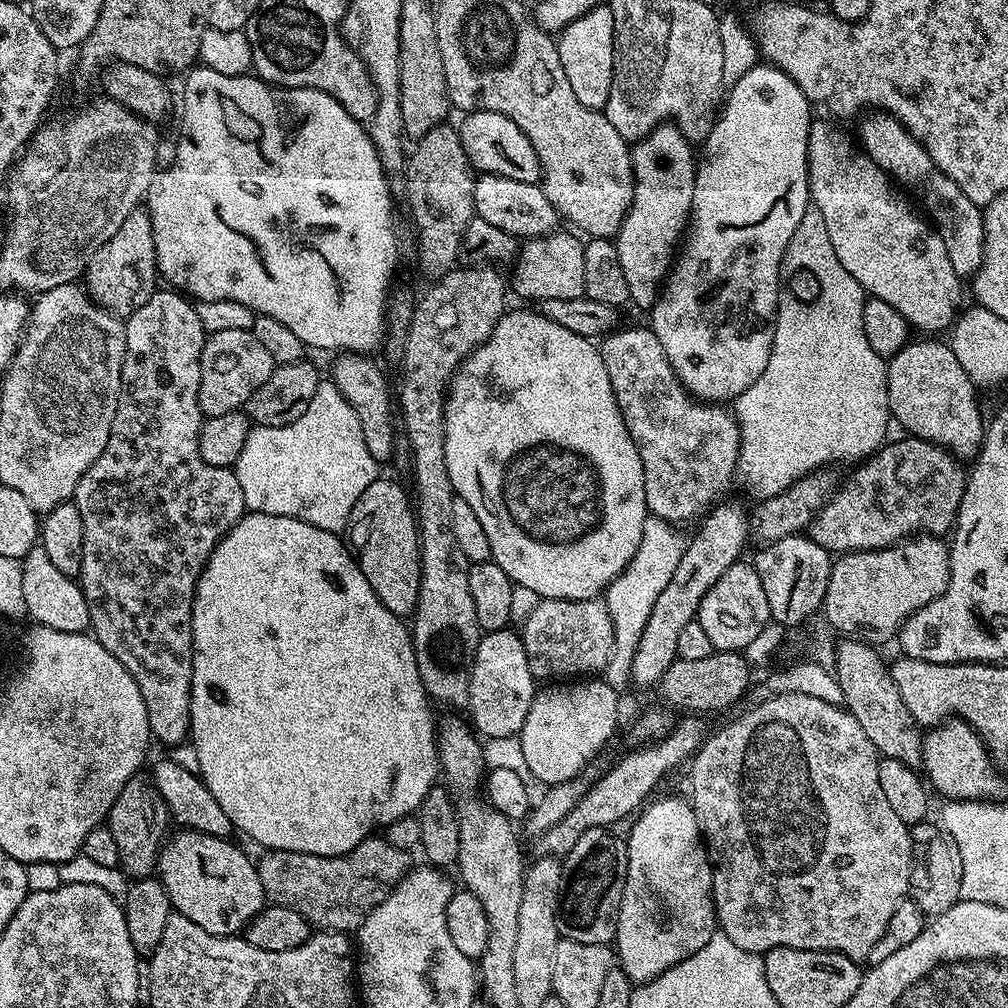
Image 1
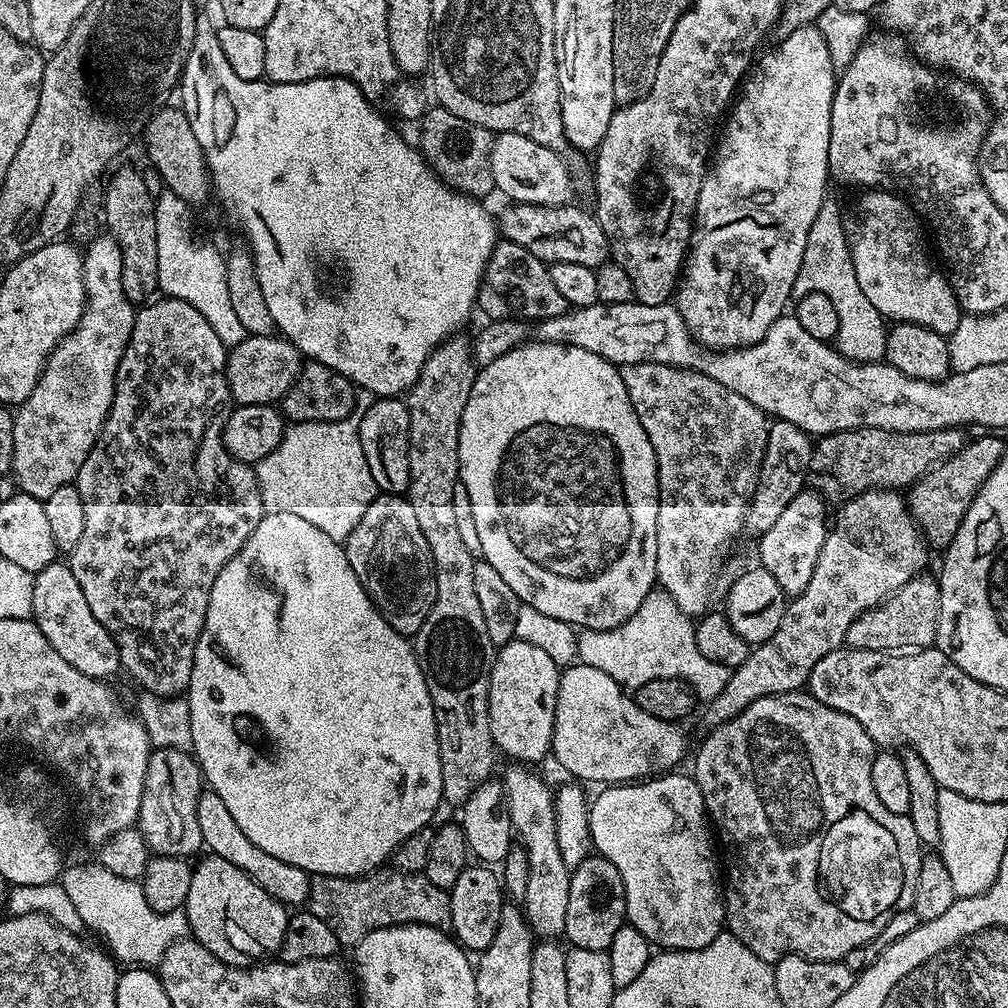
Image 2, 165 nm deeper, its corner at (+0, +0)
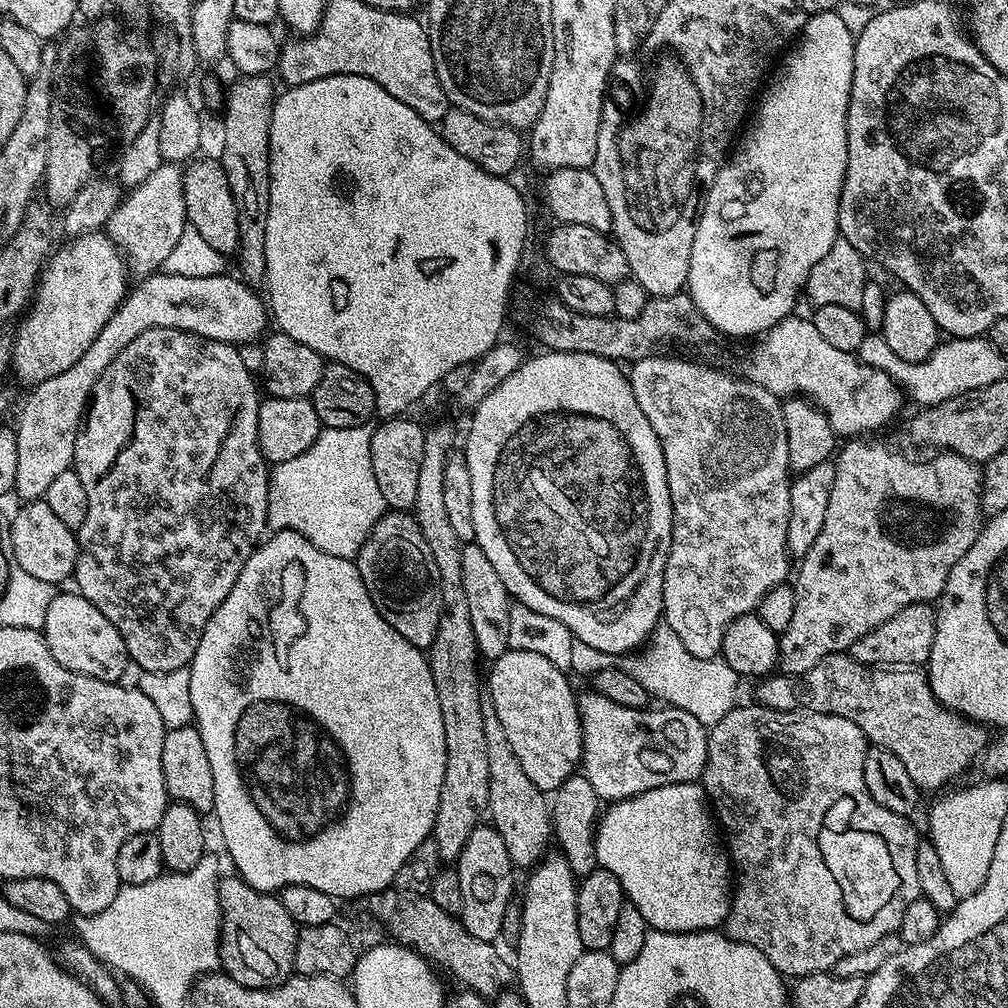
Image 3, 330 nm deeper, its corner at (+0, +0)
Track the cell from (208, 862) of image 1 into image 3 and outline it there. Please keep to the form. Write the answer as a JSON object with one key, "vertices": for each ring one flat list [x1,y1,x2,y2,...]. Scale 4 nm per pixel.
{"vertices":[[235,874,221,875,216,885,220,903,220,968,247,988,272,988,294,972,298,925,273,893,254,890]]}

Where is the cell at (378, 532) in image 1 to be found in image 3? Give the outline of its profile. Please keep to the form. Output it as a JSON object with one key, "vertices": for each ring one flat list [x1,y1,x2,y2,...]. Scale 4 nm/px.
{"vertices":[[404,510,385,511,384,516,374,522,374,530,366,534,366,542,362,542,362,550,354,563,358,574,362,574,376,614,390,622,410,646,418,650,431,648,434,634,438,634,444,603,438,566,434,566,434,554,430,554,430,546,426,546,426,538,422,538,422,530,418,530,415,515]]}

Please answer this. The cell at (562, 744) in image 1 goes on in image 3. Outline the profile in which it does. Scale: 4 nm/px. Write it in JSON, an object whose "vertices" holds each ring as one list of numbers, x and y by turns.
{"vertices":[[586,690,584,693,581,691,578,703,584,747,582,772,601,801,613,804,617,800,626,800,664,785,693,783,703,775,708,753,708,732,705,725,700,724,698,718,694,718,694,714,671,706,656,706,660,708,653,712,653,708,648,706,630,709,629,706,620,706,593,690]]}

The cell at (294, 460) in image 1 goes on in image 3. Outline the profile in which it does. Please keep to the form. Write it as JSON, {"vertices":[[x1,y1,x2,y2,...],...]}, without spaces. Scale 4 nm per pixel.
{"vertices":[[368,424,350,426,349,428,324,428,308,450,298,454,296,458,290,458,286,462,275,465,271,469,268,481,268,528,297,532,305,536,314,546,318,546,318,550,322,550,326,554,334,554,336,560,338,558,346,558,347,560,355,561,356,555,362,550,362,542,366,542,366,534,370,534,370,530,374,530,374,522,378,522,378,518,382,518,386,511,382,490,378,490,378,478,374,478,374,466,370,462,371,441,372,428]]}

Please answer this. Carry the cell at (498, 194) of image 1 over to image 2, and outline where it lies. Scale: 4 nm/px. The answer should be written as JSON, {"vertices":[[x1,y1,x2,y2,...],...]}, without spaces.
{"vertices":[[537,204,507,205,498,212,498,232,501,237,534,254,534,258,543,260,551,266,558,262,578,262,578,266,586,266,593,270,609,259,608,239,591,211,583,212,573,206,538,206]]}

